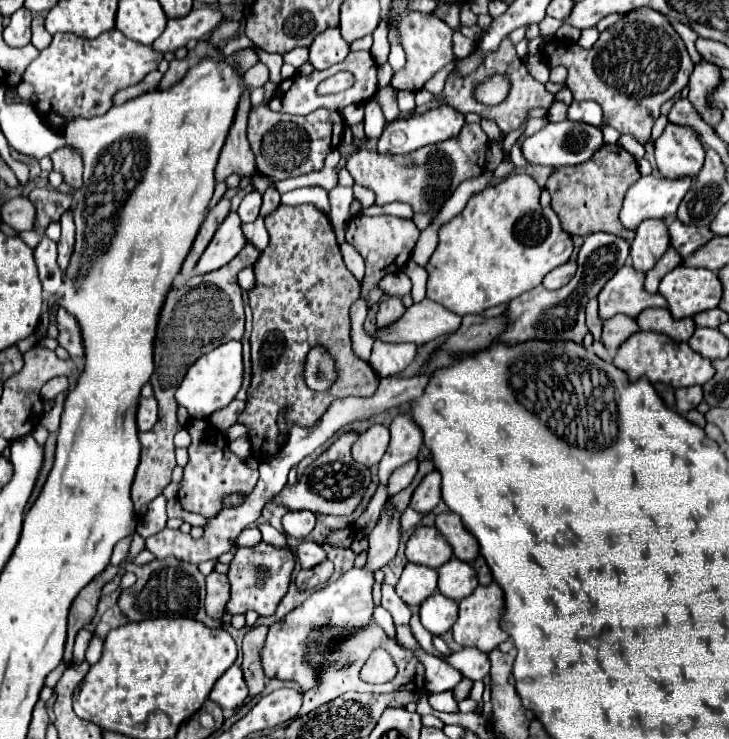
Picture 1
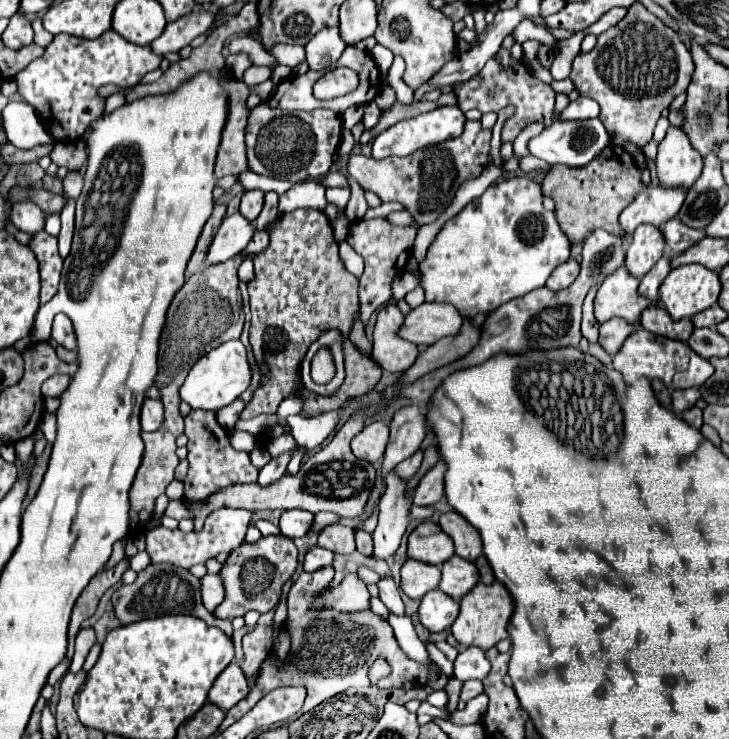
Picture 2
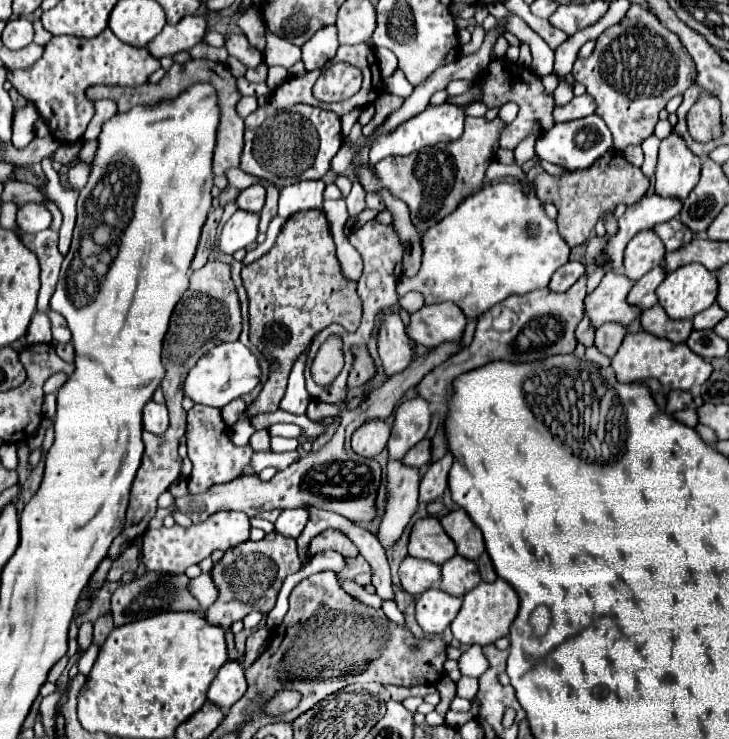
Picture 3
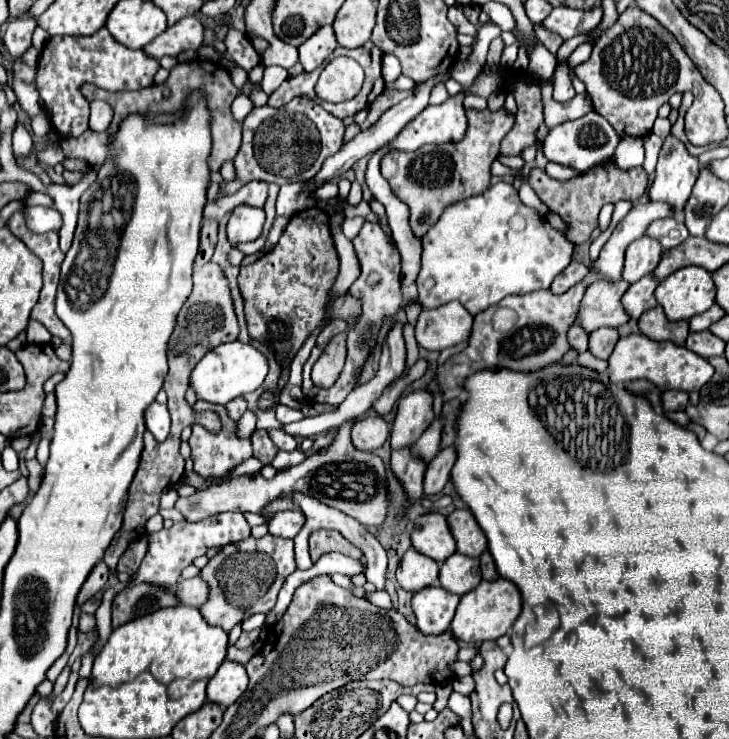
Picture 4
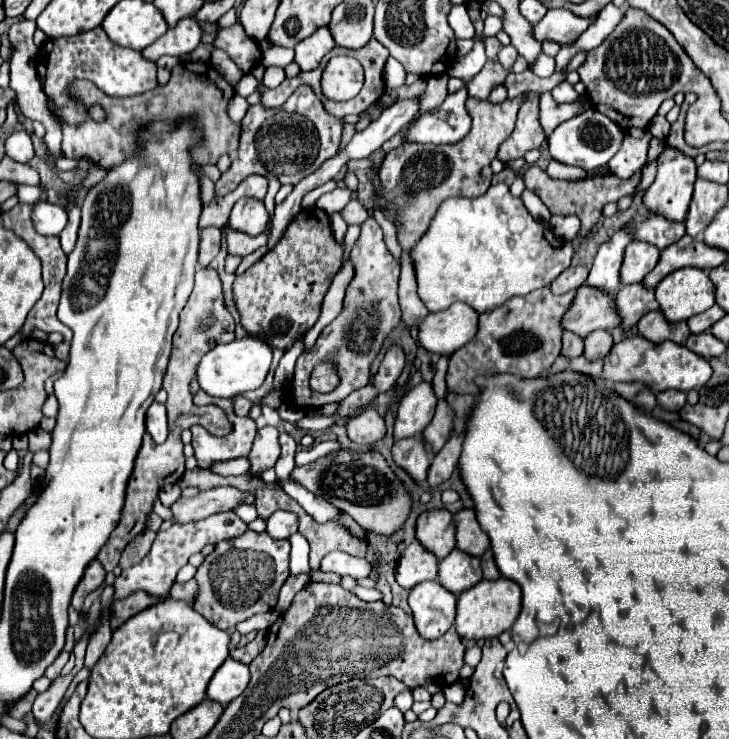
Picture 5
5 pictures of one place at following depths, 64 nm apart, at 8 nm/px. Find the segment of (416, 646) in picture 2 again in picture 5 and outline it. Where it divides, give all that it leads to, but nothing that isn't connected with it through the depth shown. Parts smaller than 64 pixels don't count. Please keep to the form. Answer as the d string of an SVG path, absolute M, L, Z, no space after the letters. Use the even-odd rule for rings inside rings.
M356 586L352 590L360 600L366 600L366 602L372 602L372 600L380 600L382 594L376 590L376 588L362 588L362 586Z

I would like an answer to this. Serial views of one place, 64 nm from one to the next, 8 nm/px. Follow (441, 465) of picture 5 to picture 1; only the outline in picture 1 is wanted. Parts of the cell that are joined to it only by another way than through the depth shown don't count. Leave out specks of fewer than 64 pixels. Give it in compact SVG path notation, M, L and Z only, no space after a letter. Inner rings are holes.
M432 470L430 474L424 476L420 486L414 490L410 506L418 512L432 512L434 506L442 498L442 482L440 482L440 472Z

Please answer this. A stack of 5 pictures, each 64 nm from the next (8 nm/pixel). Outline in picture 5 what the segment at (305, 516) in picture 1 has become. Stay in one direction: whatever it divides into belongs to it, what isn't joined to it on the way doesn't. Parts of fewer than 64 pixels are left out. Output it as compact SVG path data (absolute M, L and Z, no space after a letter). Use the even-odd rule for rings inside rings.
M276 510L270 518L268 518L268 528L266 532L280 540L280 538L288 538L290 534L294 534L298 530L298 518L292 514L292 512L286 512L286 510Z

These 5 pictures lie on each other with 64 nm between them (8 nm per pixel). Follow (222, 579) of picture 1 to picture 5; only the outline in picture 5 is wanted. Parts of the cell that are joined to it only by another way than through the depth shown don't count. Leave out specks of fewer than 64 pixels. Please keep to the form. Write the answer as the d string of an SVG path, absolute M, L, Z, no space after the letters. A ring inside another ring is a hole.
M190 580L190 582L184 582L184 584L174 582L174 586L170 590L170 596L174 600L182 600L182 602L190 604L194 600L194 596L196 596L196 580Z

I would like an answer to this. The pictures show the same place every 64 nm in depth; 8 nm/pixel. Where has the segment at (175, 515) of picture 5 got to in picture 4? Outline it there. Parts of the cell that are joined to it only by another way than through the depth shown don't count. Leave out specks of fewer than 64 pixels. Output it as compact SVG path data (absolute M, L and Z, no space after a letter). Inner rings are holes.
M352 420L344 422L328 448L312 454L298 466L278 472L272 480L264 480L260 474L230 478L226 484L214 484L206 490L196 490L196 494L190 498L178 498L174 508L184 516L184 520L198 522L220 512L260 512L268 500L290 496L292 490L298 490L332 508L342 510L344 514L356 518L362 526L382 526L390 506L386 466L380 456L372 452L366 454L352 446L350 426Z

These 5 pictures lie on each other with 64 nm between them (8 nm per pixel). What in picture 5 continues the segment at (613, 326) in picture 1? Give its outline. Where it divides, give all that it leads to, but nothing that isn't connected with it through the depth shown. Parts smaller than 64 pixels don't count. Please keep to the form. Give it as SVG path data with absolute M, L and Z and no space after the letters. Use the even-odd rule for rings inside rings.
M596 330L584 338L584 358L600 360L612 348L612 336L606 330Z

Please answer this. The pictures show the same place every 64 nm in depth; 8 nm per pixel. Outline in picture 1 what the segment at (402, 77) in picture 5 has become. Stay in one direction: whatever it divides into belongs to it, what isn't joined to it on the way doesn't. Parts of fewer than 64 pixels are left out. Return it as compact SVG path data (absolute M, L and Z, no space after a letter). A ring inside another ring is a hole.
M384 20L378 24L378 28L376 28L376 32L372 36L374 36L372 56L374 56L376 64L382 66L382 64L388 62L388 54L390 54L390 44L388 44L388 38L386 38L388 36L388 26L386 26Z

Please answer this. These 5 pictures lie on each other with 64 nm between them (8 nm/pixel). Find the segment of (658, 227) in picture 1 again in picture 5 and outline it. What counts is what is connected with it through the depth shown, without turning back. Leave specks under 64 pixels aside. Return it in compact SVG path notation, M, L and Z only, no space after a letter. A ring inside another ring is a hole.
M630 242L624 252L624 262L620 268L620 282L632 284L640 282L658 262L658 250L646 242Z

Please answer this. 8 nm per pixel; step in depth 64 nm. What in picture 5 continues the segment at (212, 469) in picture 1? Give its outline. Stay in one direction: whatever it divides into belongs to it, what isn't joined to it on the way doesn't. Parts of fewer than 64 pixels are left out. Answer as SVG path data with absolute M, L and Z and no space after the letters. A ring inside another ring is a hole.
M198 390L198 394L194 396L194 404L196 406L204 406L204 404L216 404L220 408L226 410L234 432L230 436L218 438L212 436L204 426L194 424L190 426L192 430L192 446L194 446L194 456L198 458L198 466L200 468L210 468L212 462L218 460L232 460L232 458L240 458L246 456L252 448L252 440L256 436L256 424L252 418L248 416L238 416L234 412L234 398L214 398L214 396L206 396L202 390Z

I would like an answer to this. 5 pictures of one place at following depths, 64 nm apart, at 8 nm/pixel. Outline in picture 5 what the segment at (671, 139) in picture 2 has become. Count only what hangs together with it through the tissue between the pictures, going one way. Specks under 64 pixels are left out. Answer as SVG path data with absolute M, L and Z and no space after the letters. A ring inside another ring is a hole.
M664 148L658 156L658 174L652 186L644 192L642 202L648 212L656 212L656 216L662 216L672 222L684 222L688 214L688 206L694 192L694 180L696 180L696 164L692 158L684 156L682 152L676 152L672 148Z

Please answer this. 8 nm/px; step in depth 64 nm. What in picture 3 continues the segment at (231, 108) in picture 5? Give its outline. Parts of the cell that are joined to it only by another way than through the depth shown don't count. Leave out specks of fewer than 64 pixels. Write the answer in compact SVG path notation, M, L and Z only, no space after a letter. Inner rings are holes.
M242 96L238 100L238 104L236 104L236 112L238 112L240 118L246 118L256 108L258 108L258 104L256 104L256 98L254 96Z

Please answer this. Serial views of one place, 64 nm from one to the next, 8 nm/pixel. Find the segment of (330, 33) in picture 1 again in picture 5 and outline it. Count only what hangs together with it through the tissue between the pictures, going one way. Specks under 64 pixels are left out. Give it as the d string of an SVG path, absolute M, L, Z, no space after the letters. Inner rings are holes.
M320 28L316 34L304 38L296 44L294 62L300 66L300 70L314 70L322 62L322 58L334 48L334 38L328 28Z

